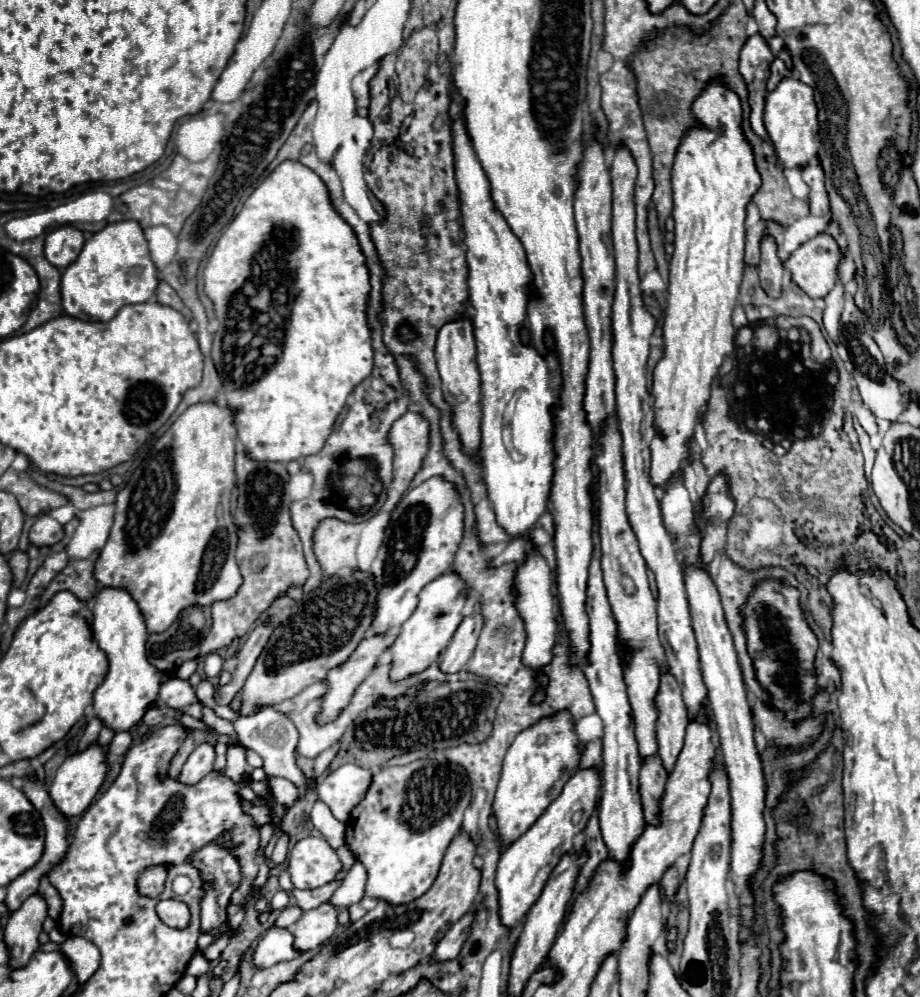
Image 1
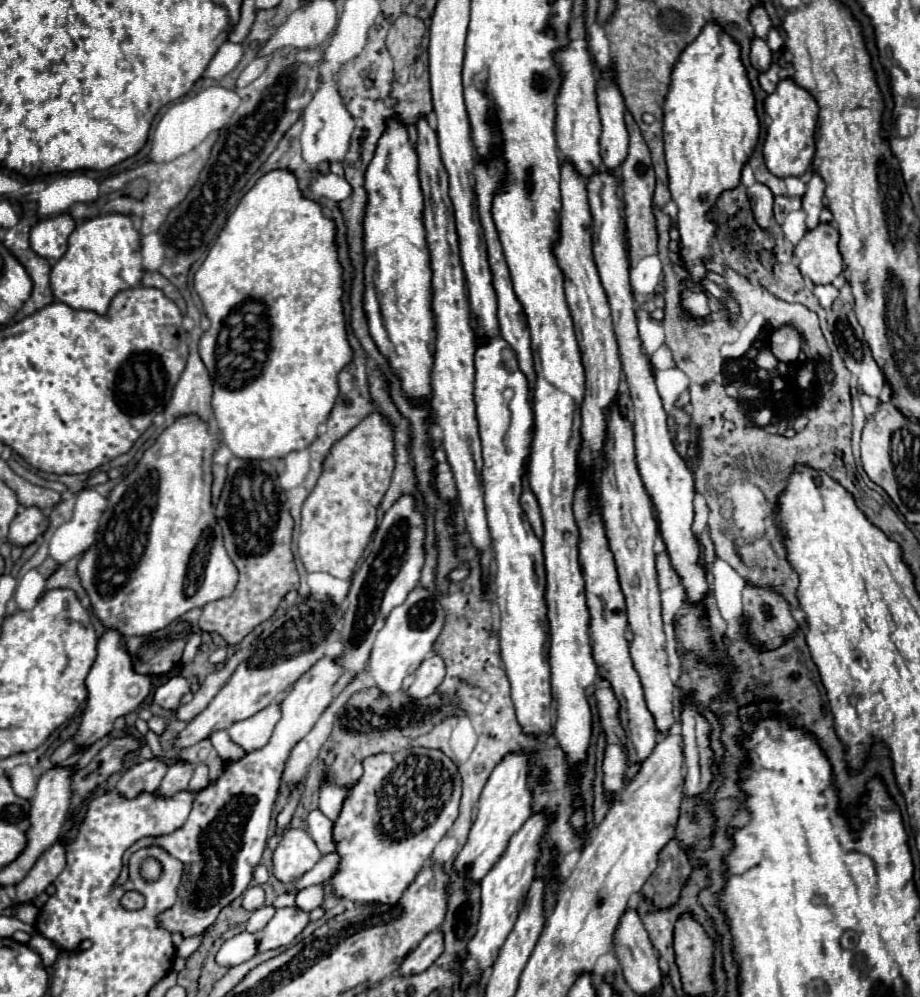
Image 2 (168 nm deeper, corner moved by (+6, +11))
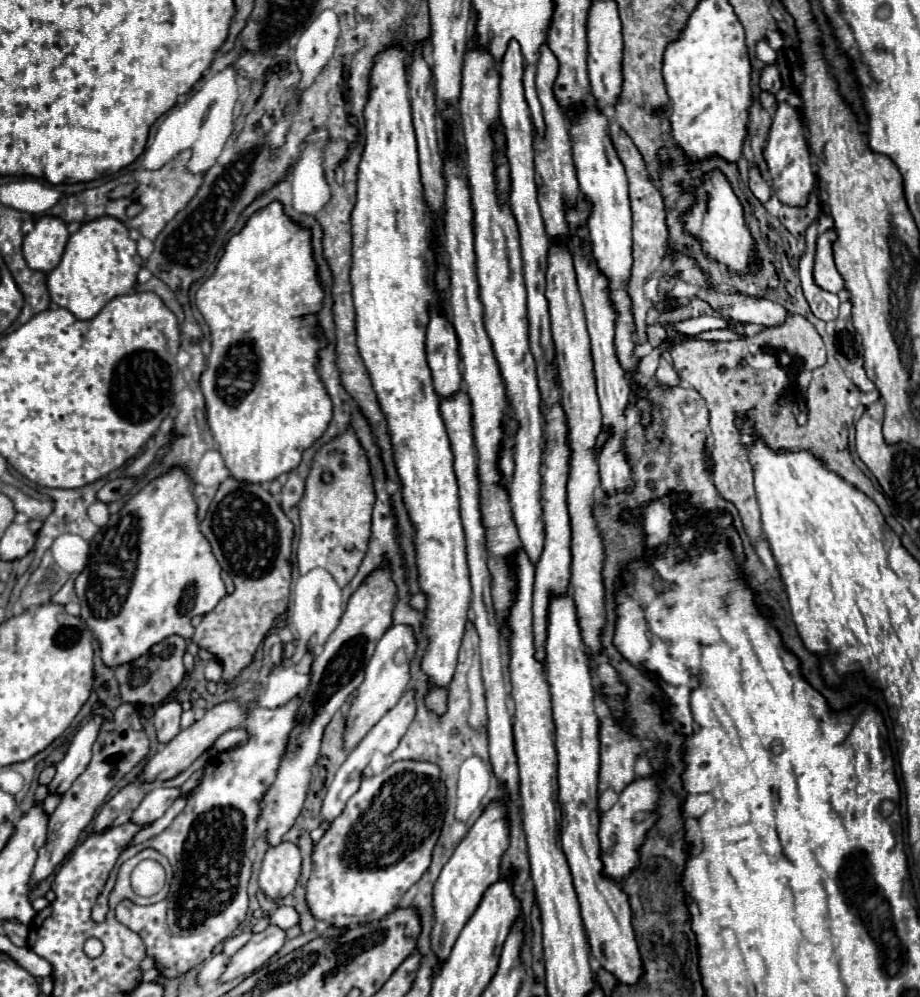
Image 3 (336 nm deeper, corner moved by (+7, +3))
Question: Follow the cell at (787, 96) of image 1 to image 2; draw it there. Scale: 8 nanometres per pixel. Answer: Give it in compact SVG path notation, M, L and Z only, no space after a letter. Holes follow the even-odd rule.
M784 79L778 83L776 91L766 97L764 109L772 123L768 125L766 131L766 141L764 141L764 159L766 167L776 175L776 177L802 177L814 157L814 127L816 127L816 115L818 115L818 105L810 93L806 93L802 87L798 87L792 79Z

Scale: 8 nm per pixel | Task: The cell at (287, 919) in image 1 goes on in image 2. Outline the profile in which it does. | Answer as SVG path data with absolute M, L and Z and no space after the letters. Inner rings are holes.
M272 905L256 909L256 911L252 913L252 917L246 921L246 931L248 931L248 933L258 933L258 931L272 919L274 913L276 913L276 909L274 909Z

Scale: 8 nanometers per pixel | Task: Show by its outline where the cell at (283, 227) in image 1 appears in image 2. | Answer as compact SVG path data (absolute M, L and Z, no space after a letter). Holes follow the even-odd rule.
M276 169L258 179L258 183L242 197L234 213L228 217L224 229L220 231L214 247L210 249L206 261L194 275L194 289L204 305L206 317L210 319L210 329L202 335L200 339L200 359L208 369L208 375L214 385L212 393L212 409L214 417L218 421L222 441L228 445L228 449L242 459L282 459L292 451L302 451L306 449L316 437L318 437L318 425L322 425L336 399L338 399L338 373L340 369L352 359L352 349L346 339L346 329L344 329L344 313L342 313L342 267L338 263L338 253L336 253L336 243L334 243L334 221L324 217L322 207L310 199L304 199L298 181L290 171Z

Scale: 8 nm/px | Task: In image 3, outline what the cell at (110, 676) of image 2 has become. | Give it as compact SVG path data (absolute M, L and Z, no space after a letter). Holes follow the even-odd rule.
M93 715L89 719L89 723L77 731L77 735L73 737L73 741L69 745L65 759L57 763L57 773L55 773L53 781L49 783L49 791L65 793L71 787L71 783L87 769L87 765L91 761L91 747L95 743L95 739L99 737L103 721L105 721L103 715Z

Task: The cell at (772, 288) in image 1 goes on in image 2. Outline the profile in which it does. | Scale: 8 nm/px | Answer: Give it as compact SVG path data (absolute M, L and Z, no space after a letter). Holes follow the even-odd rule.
M754 183L752 187L748 187L748 197L750 197L750 205L752 211L756 215L756 221L760 227L768 227L772 223L772 199L774 195L770 193L770 189L762 183Z

